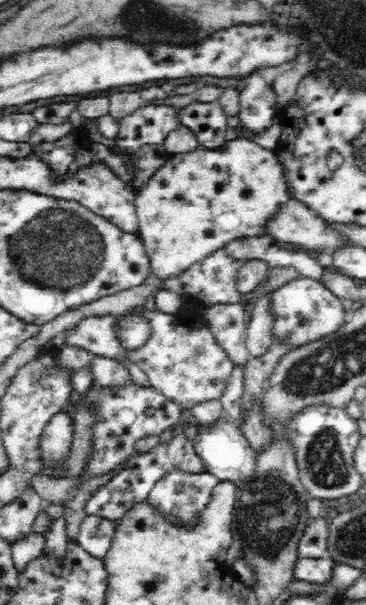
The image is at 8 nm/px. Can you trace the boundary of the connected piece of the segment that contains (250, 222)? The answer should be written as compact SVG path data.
M237 138L220 149L200 146L187 154L175 154L142 189L136 191L137 232L143 240L151 272L159 280L176 277L230 241L269 235L268 224L292 198L279 155L248 138Z

